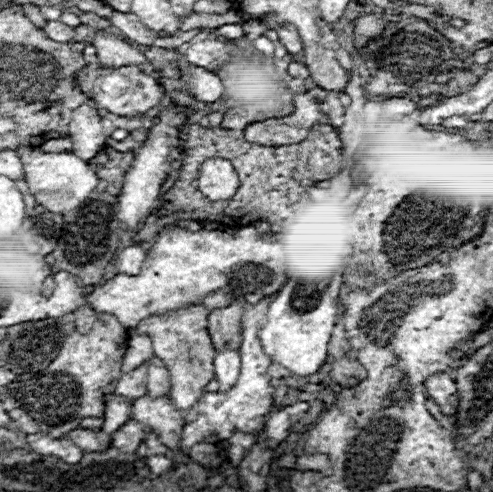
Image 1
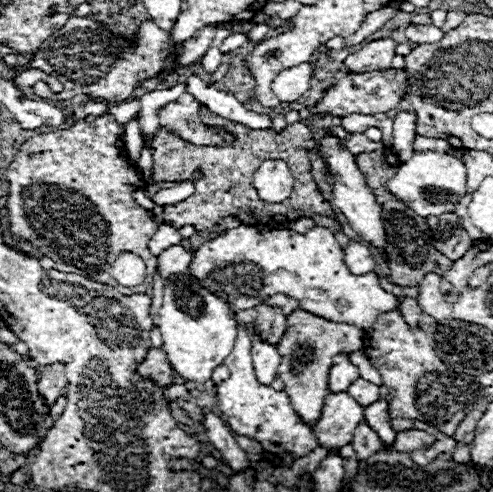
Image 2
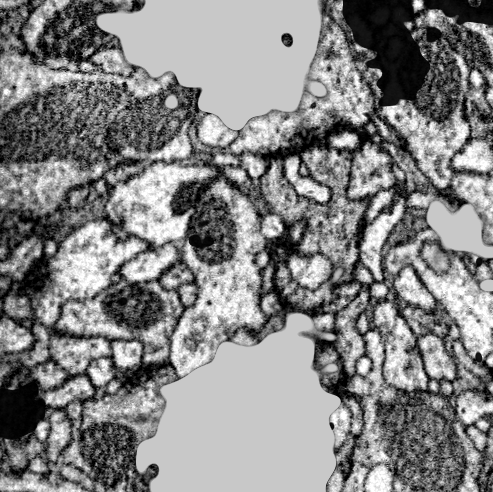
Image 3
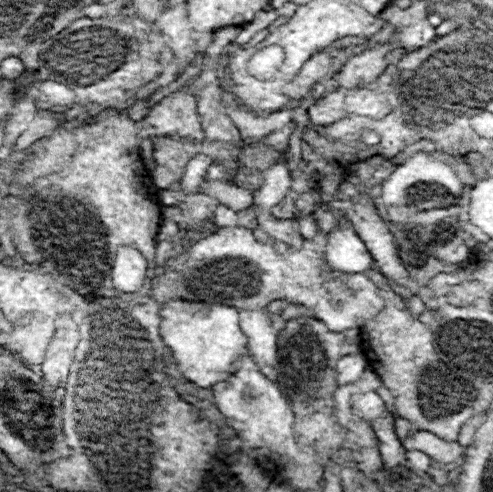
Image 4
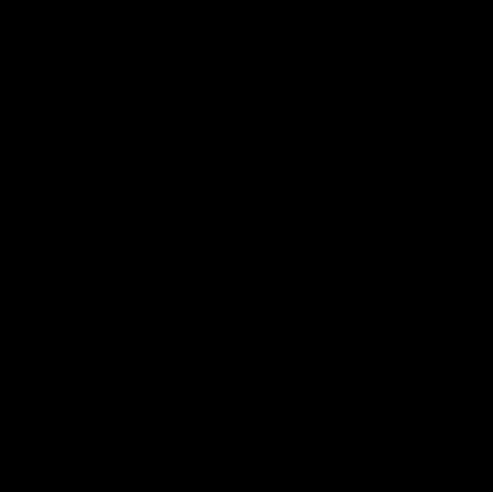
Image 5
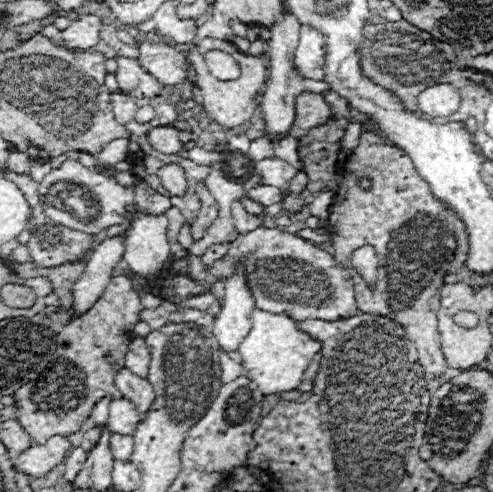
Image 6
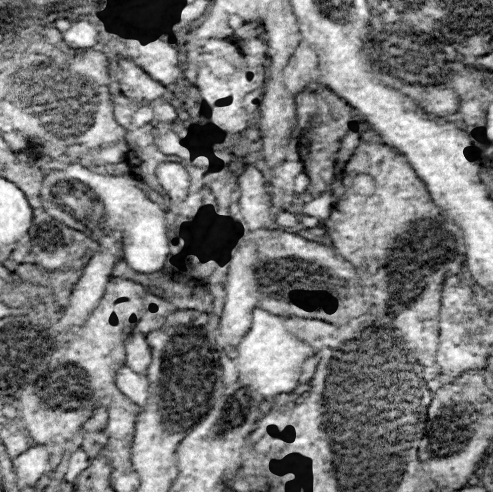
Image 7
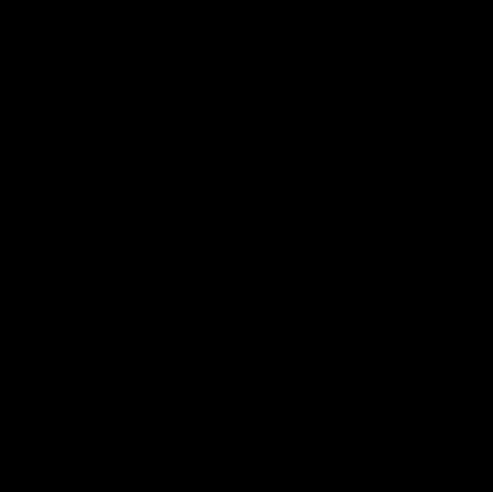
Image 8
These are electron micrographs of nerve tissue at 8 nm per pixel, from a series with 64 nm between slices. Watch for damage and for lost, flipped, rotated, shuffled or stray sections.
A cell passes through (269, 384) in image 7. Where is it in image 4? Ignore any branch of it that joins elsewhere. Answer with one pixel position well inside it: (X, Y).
(206, 339)

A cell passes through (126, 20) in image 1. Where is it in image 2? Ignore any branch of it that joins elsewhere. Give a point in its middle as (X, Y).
(375, 22)

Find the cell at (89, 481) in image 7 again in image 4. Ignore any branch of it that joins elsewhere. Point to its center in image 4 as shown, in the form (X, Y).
(392, 448)

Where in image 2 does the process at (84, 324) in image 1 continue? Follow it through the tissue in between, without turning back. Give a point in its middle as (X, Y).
(411, 312)

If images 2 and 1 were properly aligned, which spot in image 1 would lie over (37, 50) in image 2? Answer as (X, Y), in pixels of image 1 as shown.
(455, 50)

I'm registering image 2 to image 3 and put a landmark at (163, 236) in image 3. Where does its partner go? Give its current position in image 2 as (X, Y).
(233, 329)

